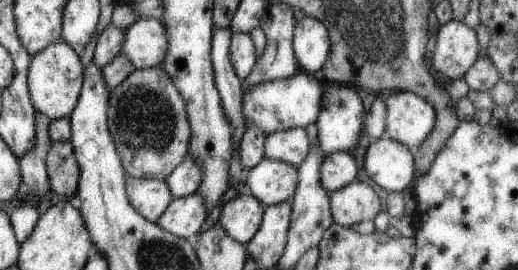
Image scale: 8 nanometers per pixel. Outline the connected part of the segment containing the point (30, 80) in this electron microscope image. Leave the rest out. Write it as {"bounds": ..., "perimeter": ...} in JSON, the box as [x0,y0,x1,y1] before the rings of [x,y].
{"bounds":[27,41,83,120],"perimeter":[[[59,41],[49,42],[30,57],[27,68],[27,87],[34,109],[50,120],[64,118],[73,109],[82,85],[83,67],[77,49]]]}

